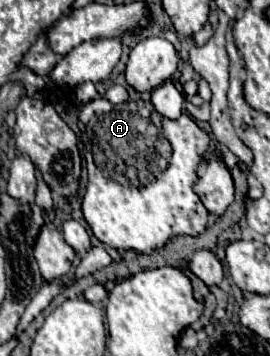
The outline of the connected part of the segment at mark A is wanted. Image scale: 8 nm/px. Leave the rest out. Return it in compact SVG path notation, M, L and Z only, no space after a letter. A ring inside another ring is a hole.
M96 98L96 100L90 100L88 104L84 104L84 106L78 110L78 122L82 122L82 126L84 126L84 140L86 140L86 142L92 142L90 154L86 156L86 164L88 164L88 166L86 166L86 168L88 168L88 184L86 184L86 192L84 192L84 198L82 198L82 214L84 214L86 222L88 222L88 226L92 228L94 236L96 236L100 242L104 242L104 244L108 244L108 246L112 246L112 248L116 248L116 250L134 248L136 252L146 252L146 254L150 254L152 250L164 246L164 244L170 240L172 234L198 236L200 232L206 230L208 210L204 208L204 204L200 202L200 198L198 198L196 192L192 190L192 182L196 182L196 178L198 178L198 162L200 162L202 154L208 150L208 136L196 126L196 122L194 122L190 116L182 114L178 120L170 120L170 118L164 118L162 114L158 114L150 102L142 102L142 100L132 102L132 100L130 100L130 102L124 102L124 104L112 104L112 102L108 102L106 98ZM152 118L158 118L160 124L154 124Z

